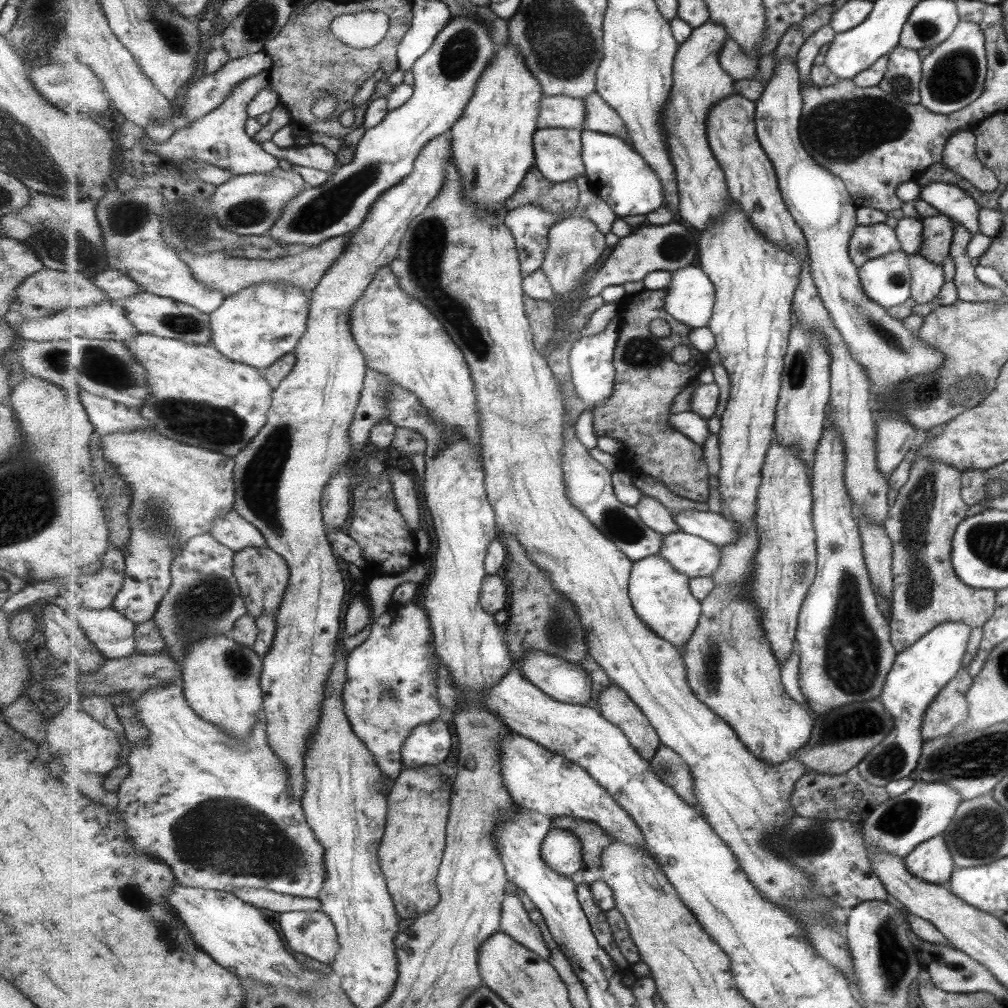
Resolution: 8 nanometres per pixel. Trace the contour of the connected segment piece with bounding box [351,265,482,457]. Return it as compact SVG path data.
M390 265L383 266L369 285L366 295L353 307L351 313L353 336L366 356L369 367L390 376L395 384L416 394L437 422L452 426L468 438L478 448L481 457L482 431L478 413L478 395L469 362L439 318L419 298L402 288L399 277L392 269Z

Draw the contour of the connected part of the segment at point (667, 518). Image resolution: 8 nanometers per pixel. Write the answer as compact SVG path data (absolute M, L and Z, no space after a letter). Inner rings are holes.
M643 495L636 509L643 522L661 534L667 535L682 531L674 514L655 497Z

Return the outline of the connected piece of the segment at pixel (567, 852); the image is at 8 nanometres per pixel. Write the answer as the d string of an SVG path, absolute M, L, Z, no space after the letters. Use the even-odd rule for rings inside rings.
M551 829L543 843L542 855L553 870L568 877L585 867L584 844L568 830Z

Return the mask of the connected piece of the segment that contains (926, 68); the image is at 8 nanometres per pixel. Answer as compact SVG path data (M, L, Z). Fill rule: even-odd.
M963 21L955 25L945 41L934 46L922 59L922 77L919 91L920 106L934 114L951 114L971 105L982 97L986 81L985 35L974 22Z

